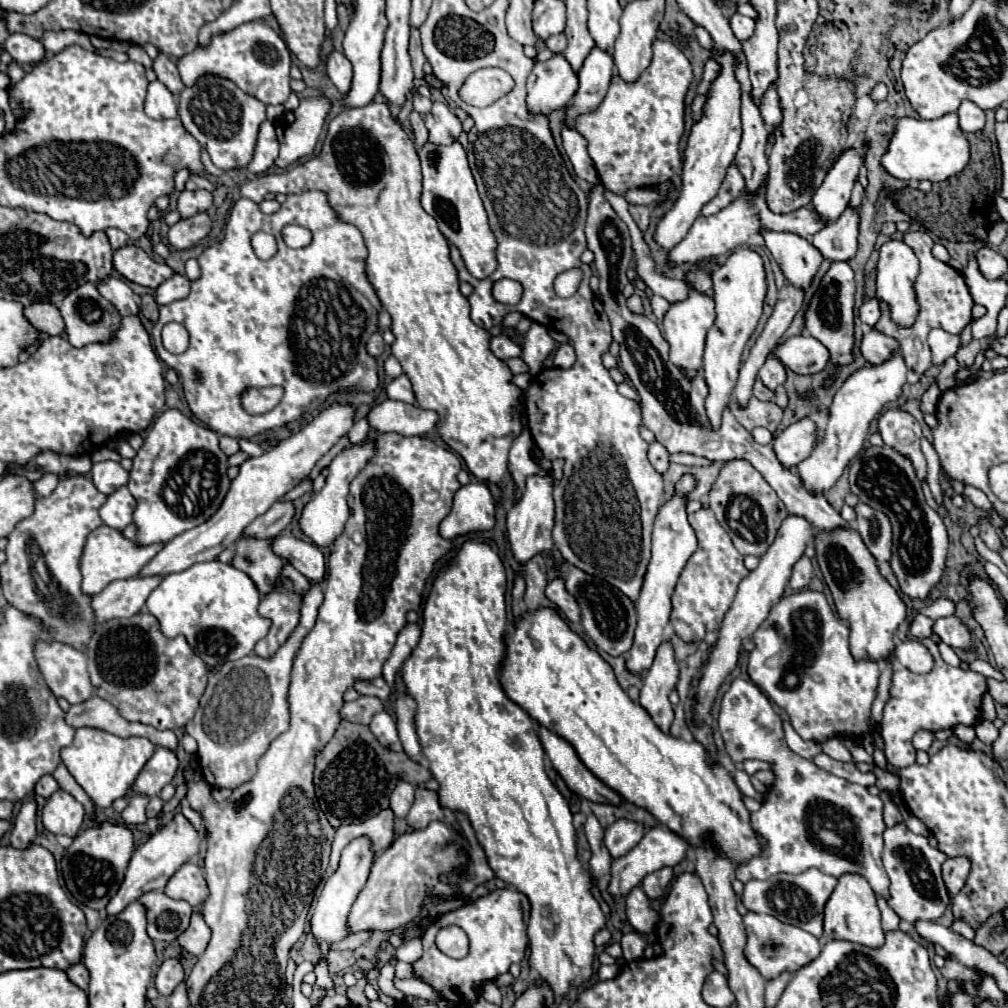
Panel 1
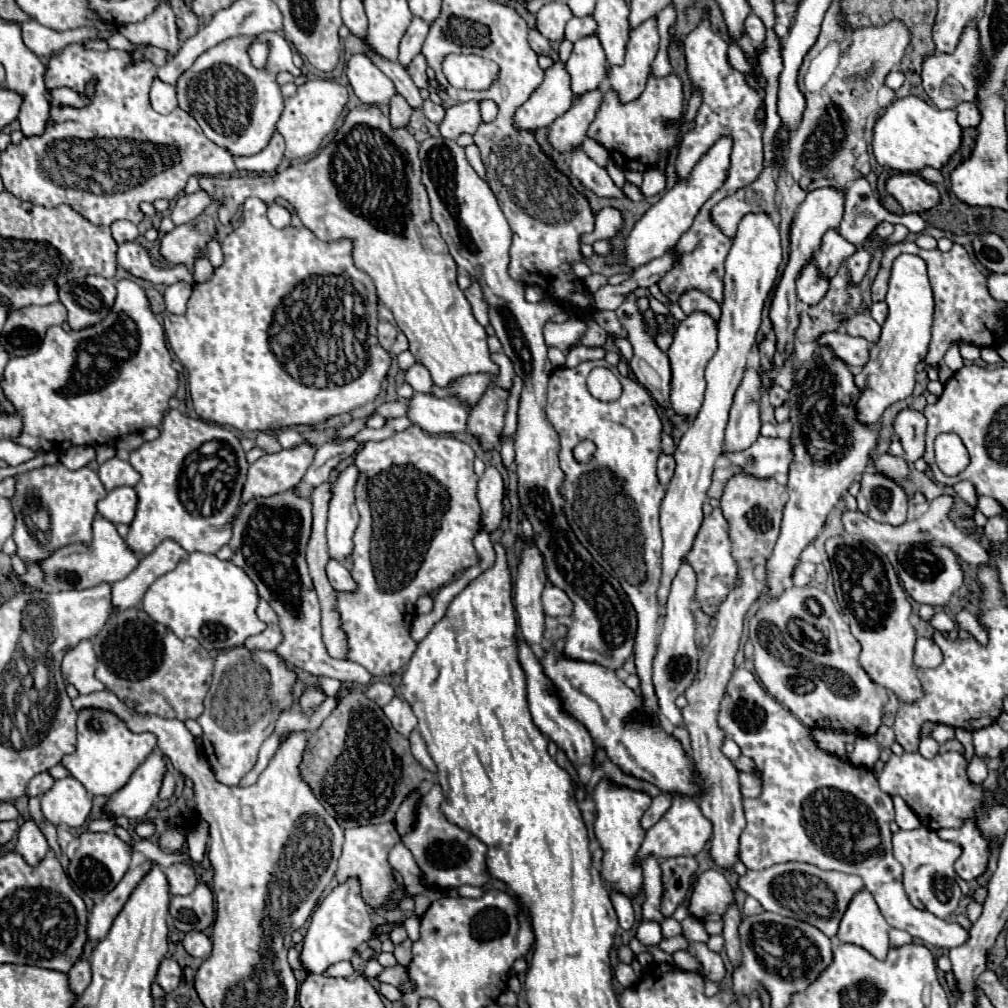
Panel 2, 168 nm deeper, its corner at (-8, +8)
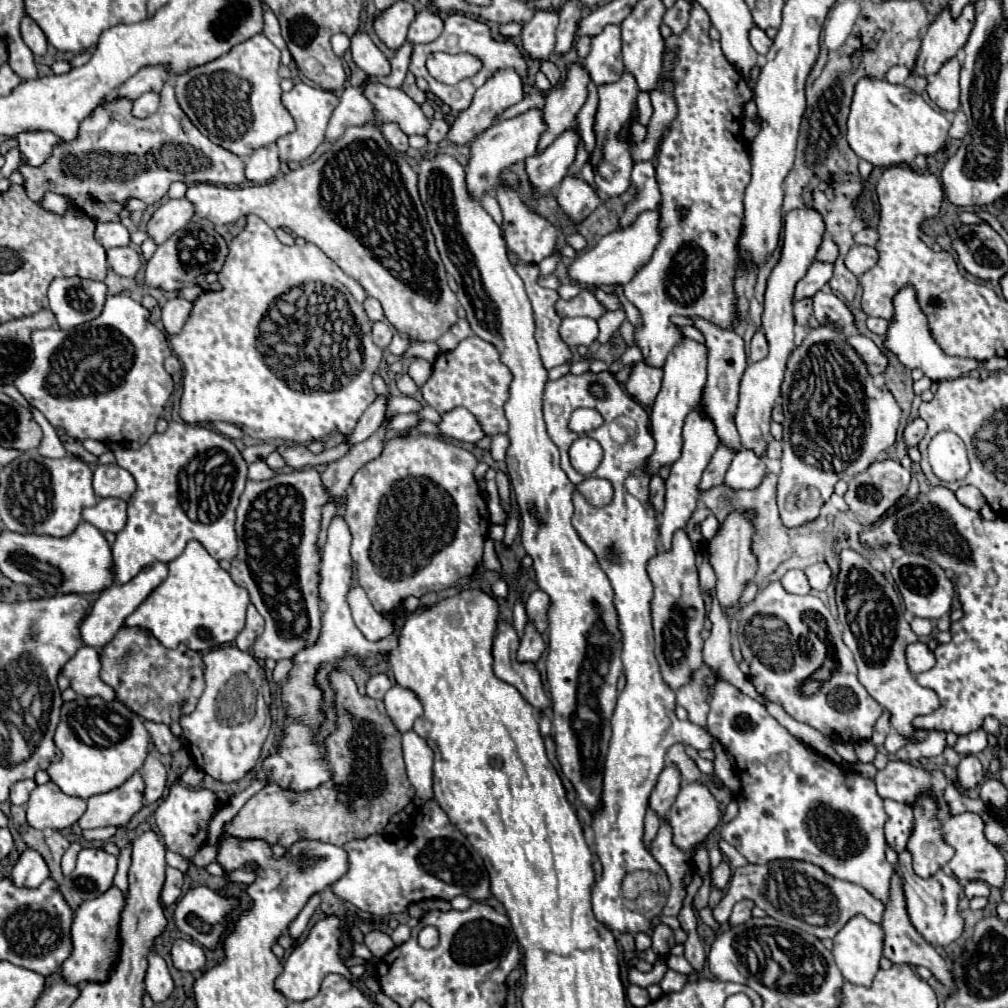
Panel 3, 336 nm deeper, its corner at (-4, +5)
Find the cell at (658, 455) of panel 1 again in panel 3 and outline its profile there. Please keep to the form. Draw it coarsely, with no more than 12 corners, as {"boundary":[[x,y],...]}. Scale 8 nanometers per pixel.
{"boundary":[[655,475],[649,483],[649,501],[657,517],[663,511],[665,481]]}

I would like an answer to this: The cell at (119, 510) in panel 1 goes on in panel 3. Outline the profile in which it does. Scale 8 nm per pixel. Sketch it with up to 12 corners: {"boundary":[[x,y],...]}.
{"boundary":[[99,499],[81,517],[99,531],[117,533],[127,523],[127,503]]}

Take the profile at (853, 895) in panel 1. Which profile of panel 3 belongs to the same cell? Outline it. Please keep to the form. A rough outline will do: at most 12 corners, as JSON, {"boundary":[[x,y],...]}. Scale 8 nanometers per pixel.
{"boundary":[[853,917],[833,939],[845,981],[869,987],[879,971],[881,927]]}

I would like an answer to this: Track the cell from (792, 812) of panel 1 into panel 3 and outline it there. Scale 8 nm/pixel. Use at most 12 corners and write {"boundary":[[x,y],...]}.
{"boundary":[[719,679],[709,733],[735,757],[721,837],[801,859],[885,903],[873,781]]}

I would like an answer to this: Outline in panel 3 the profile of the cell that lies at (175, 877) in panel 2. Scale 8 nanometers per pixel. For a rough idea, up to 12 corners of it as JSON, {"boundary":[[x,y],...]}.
{"boundary":[[167,867],[161,903],[177,903],[183,887],[183,873]]}

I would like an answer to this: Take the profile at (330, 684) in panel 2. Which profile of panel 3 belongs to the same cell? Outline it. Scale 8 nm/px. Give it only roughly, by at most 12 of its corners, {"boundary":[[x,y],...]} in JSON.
{"boundary":[[287,659],[277,661],[273,683],[281,681],[289,675],[291,663]]}

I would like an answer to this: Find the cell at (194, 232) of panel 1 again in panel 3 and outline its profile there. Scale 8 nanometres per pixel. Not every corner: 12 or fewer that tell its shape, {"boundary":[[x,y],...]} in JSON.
{"boundary":[[191,221],[157,247],[145,285],[181,291],[221,271],[229,249]]}

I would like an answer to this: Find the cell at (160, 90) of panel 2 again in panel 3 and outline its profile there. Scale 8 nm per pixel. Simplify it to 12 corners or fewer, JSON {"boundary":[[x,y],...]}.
{"boundary":[[145,93],[133,101],[137,119],[153,115],[159,107],[157,93]]}

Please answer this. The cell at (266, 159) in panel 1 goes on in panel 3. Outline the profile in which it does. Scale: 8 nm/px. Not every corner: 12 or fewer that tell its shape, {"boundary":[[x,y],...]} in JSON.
{"boundary":[[275,143],[245,159],[245,177],[267,183],[279,173]]}

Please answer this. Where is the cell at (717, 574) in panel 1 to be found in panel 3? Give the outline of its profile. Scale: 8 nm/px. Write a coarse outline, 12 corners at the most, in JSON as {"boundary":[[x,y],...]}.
{"boundary":[[713,515],[699,525],[705,539],[713,539],[719,521]]}

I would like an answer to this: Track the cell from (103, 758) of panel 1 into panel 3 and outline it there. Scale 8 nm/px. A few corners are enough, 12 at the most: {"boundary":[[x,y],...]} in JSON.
{"boundary":[[77,697],[47,767],[71,797],[125,783],[149,751],[143,719],[119,699]]}

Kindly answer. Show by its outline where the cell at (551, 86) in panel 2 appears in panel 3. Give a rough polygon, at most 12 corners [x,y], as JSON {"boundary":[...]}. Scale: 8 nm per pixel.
{"boundary":[[541,109],[497,121],[469,145],[467,191],[481,199],[535,155]]}

